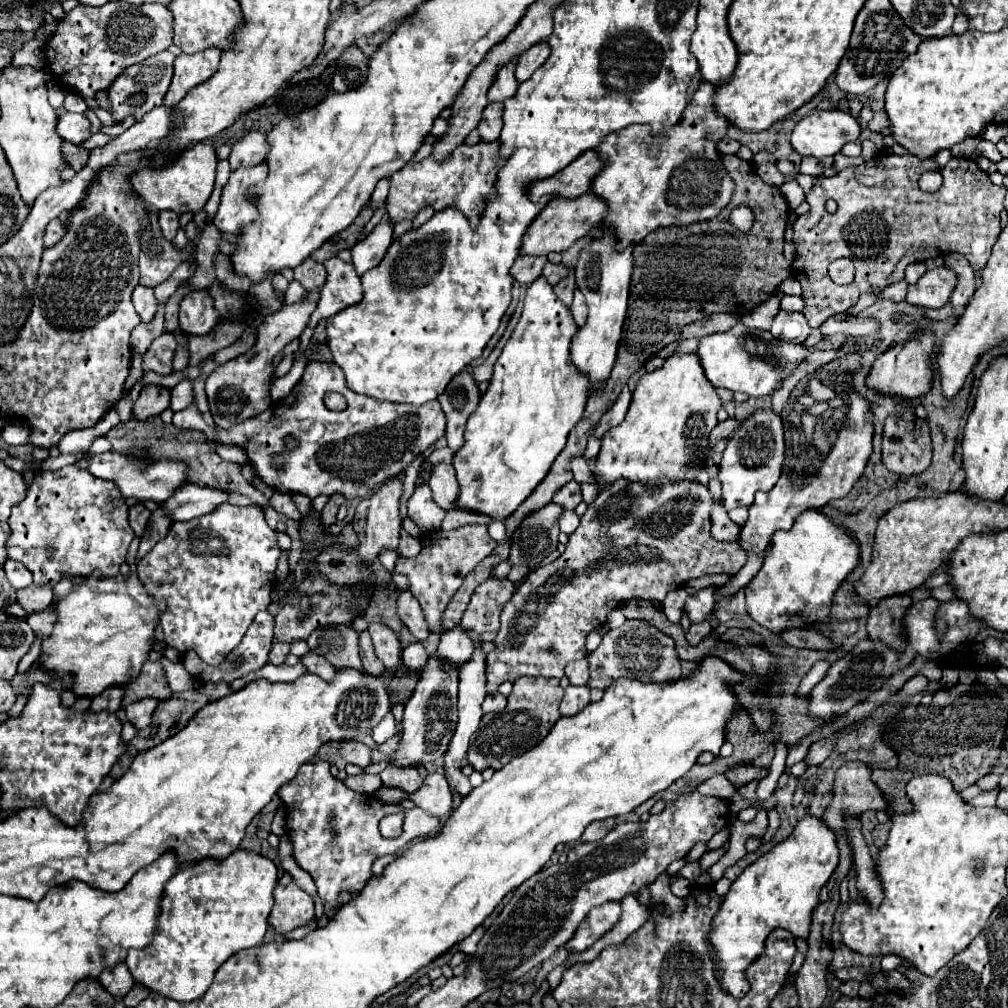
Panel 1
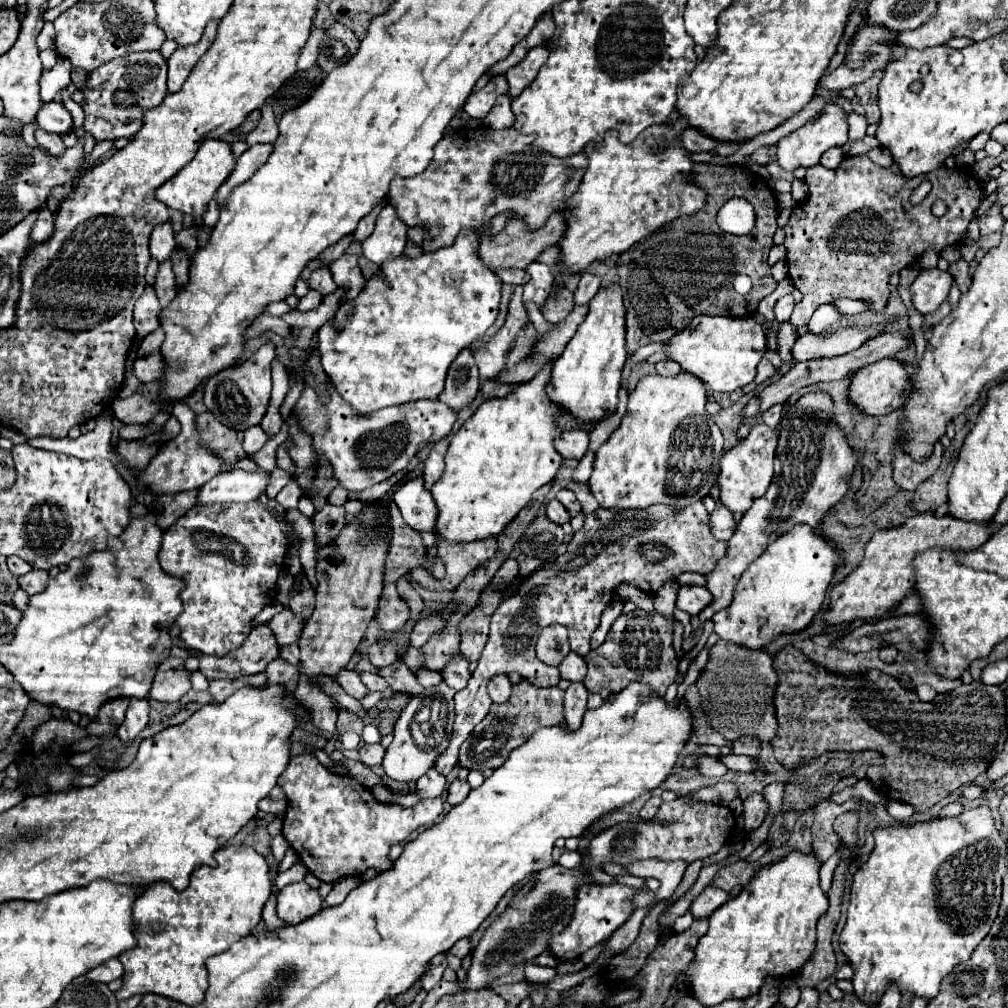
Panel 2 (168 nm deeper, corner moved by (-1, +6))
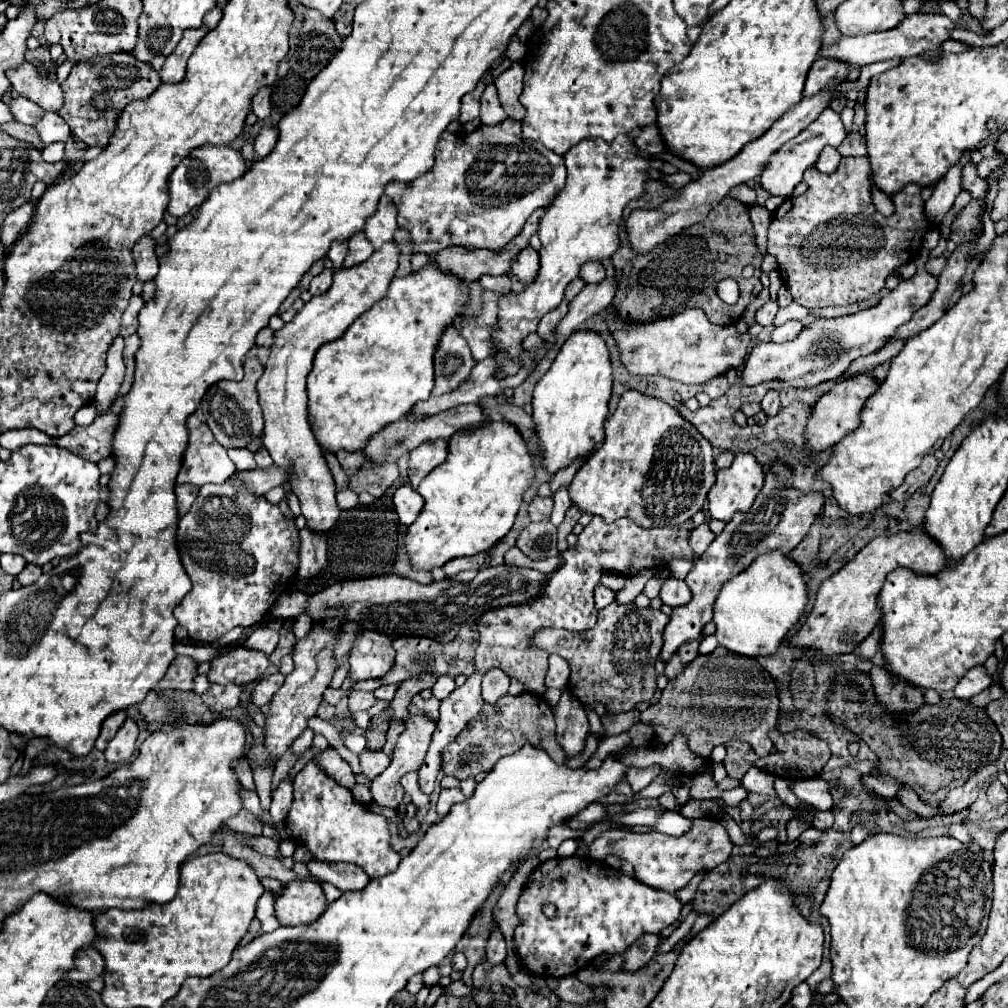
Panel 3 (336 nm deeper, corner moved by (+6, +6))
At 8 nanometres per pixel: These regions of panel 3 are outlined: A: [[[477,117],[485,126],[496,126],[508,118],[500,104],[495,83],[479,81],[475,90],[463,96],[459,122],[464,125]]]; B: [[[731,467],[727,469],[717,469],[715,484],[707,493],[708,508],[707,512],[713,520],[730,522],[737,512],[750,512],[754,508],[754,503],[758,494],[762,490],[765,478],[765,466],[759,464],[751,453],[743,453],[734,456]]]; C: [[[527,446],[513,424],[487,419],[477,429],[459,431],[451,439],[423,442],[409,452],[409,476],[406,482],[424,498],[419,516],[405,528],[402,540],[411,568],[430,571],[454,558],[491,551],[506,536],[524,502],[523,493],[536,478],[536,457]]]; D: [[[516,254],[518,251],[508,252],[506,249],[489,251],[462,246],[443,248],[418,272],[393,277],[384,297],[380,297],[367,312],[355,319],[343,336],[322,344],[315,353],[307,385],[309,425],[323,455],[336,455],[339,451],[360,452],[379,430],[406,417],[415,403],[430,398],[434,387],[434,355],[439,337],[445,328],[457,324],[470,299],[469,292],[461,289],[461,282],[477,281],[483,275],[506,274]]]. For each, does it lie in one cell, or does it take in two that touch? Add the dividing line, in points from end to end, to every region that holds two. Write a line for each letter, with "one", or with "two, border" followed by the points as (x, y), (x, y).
A: two, border (486, 84), (479, 96), (478, 116)
B: one
C: two, border (450, 439), (444, 462), (435, 467), (418, 484), (416, 490)
D: two, border (433, 259), (441, 270), (456, 275), (461, 281)

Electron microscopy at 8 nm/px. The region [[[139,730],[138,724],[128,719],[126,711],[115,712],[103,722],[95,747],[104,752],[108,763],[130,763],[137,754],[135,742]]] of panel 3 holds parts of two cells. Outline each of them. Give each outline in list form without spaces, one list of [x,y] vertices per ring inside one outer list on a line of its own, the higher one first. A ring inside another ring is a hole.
[[[126,711],[115,712],[110,717],[106,718],[102,724],[101,733],[97,737],[95,747],[100,752],[104,752],[107,748],[107,743],[115,736],[115,733],[122,728],[126,719]]]
[[[126,719],[122,728],[107,743],[104,751],[108,763],[118,765],[119,763],[130,763],[137,754],[136,743],[139,736],[138,724],[134,720]]]

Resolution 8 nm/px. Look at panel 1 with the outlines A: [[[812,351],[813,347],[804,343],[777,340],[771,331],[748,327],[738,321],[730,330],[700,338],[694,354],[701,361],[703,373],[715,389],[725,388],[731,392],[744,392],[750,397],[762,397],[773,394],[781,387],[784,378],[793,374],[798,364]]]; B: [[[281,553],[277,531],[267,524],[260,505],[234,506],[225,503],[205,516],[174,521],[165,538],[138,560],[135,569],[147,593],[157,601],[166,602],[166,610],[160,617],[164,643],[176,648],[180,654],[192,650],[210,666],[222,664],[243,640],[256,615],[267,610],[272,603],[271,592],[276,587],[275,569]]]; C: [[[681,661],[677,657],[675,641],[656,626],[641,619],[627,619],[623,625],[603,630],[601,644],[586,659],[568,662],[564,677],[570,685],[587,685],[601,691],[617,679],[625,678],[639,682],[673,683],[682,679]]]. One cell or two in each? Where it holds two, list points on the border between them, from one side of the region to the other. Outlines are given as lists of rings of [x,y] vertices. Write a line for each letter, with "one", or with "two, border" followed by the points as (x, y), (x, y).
A: one
B: one
C: two, border (586, 659), (589, 673), (586, 681), (587, 684)

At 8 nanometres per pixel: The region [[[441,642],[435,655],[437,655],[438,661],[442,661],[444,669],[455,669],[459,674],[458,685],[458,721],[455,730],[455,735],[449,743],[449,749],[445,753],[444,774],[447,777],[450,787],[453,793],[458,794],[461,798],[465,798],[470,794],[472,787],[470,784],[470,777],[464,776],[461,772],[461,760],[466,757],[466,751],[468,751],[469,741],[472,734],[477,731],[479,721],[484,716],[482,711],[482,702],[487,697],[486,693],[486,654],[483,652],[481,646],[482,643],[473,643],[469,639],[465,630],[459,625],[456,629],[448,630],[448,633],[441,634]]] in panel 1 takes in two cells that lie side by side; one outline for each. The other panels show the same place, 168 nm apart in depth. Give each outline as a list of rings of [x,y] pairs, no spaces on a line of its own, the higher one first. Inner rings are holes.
[[[461,625],[456,629],[448,630],[448,633],[442,633],[440,639],[435,655],[438,661],[442,661],[444,669],[460,671],[476,651],[474,643]]]
[[[474,643],[474,646],[476,647],[476,651],[474,651],[471,660],[463,665],[460,671],[458,671],[458,721],[455,735],[453,736],[451,743],[449,743],[449,749],[447,749],[447,753],[445,753],[444,757],[445,769],[443,773],[447,777],[453,793],[458,794],[461,798],[468,796],[472,790],[470,777],[464,776],[463,772],[461,772],[461,760],[466,757],[470,738],[472,737],[472,734],[477,731],[479,721],[481,721],[481,718],[484,716],[482,702],[484,702],[485,697],[488,696],[486,693],[486,654],[481,648],[482,643]]]

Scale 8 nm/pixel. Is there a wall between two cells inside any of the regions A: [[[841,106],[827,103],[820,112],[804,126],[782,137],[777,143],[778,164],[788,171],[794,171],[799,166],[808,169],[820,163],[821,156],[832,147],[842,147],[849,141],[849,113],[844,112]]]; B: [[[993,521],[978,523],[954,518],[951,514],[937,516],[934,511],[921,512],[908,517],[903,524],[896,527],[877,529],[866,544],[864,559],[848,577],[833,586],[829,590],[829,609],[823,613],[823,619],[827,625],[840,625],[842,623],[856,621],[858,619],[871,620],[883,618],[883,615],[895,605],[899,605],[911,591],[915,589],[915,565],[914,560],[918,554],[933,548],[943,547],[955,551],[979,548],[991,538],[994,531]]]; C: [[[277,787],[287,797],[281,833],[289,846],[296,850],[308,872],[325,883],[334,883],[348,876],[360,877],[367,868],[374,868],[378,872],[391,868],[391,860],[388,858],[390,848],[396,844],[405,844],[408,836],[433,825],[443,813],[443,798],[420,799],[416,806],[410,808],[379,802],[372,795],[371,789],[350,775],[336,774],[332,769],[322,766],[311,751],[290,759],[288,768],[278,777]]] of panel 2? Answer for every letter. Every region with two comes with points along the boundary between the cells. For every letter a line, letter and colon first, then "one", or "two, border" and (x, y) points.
A: one
B: one
C: one

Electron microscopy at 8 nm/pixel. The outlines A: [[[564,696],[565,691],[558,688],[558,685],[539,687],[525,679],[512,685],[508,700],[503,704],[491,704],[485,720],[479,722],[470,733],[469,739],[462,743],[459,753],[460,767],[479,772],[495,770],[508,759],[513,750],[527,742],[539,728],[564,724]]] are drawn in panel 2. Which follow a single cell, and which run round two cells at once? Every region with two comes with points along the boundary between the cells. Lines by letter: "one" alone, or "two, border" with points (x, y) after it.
A: one

